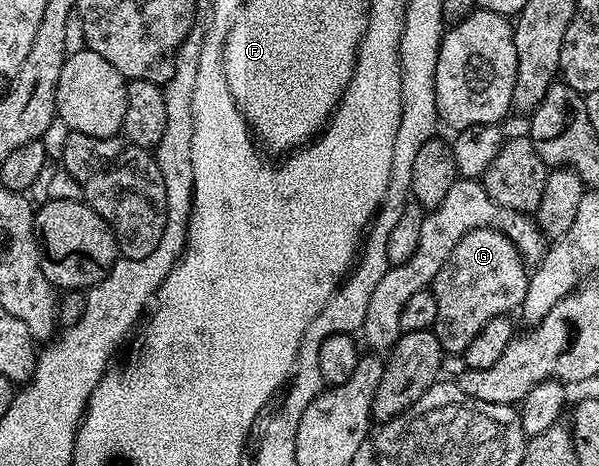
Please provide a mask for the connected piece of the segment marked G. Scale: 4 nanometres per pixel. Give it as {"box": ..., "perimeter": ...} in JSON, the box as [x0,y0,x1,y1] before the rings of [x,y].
{"box":[430,227,529,355],"perimeter":[[[493,227],[470,230],[461,238],[453,249],[451,259],[442,266],[431,282],[430,289],[436,298],[436,320],[434,335],[447,355],[463,355],[476,333],[488,320],[505,317],[510,311],[517,311],[527,295],[529,273],[525,262],[520,257],[517,248],[505,233]]]}

